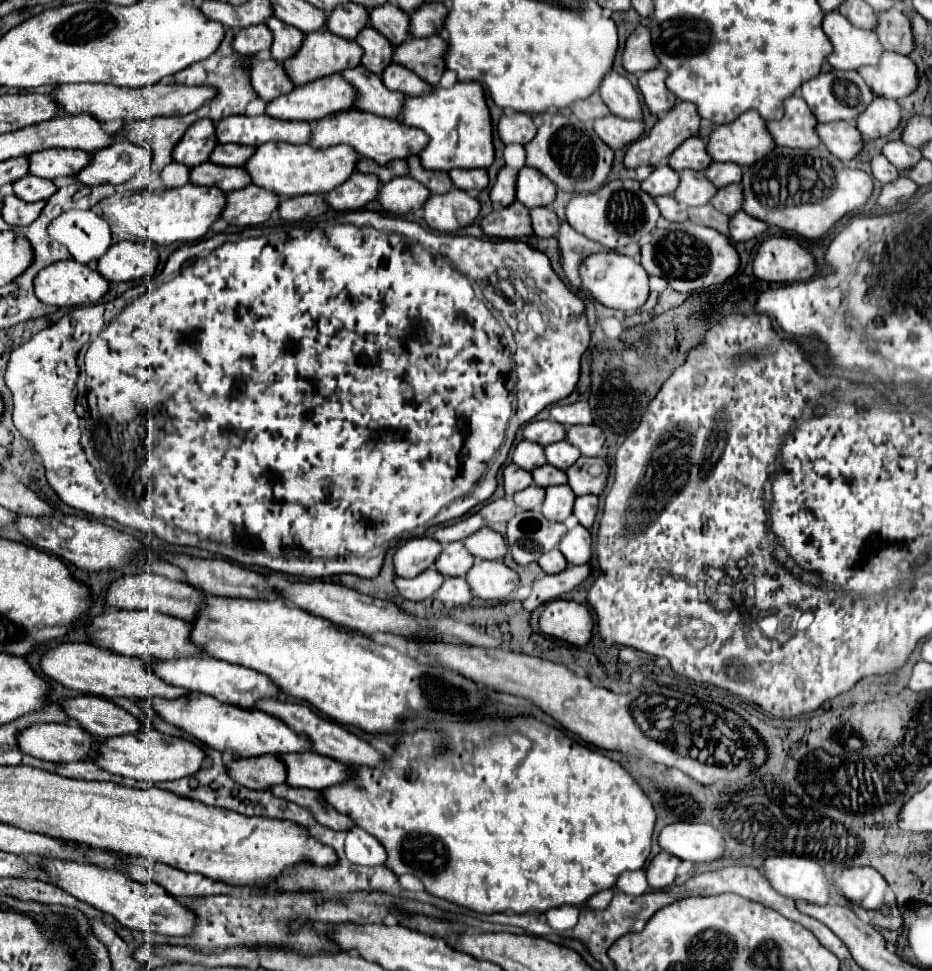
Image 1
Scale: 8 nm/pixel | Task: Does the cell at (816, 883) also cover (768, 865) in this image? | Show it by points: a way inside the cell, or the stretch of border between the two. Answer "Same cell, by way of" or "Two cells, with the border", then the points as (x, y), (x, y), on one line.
Same cell, by way of (793, 874)

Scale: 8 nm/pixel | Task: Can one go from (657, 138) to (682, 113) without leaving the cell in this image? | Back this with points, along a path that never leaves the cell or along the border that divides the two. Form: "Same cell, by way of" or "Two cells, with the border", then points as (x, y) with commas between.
Same cell, by way of (672, 117)

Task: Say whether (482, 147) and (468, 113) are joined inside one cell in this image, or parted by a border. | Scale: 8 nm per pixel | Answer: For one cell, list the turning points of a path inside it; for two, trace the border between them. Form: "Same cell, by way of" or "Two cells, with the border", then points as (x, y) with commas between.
Same cell, by way of (474, 130)

